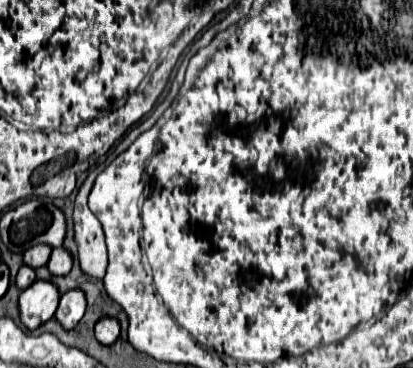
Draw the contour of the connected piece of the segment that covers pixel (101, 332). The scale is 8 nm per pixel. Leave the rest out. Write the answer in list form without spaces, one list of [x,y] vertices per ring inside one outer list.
[[[103,316],[103,318],[95,324],[95,338],[97,338],[101,344],[109,346],[109,344],[113,344],[113,342],[117,340],[117,336],[119,336],[119,320],[117,320],[117,318],[113,318],[113,316]]]

